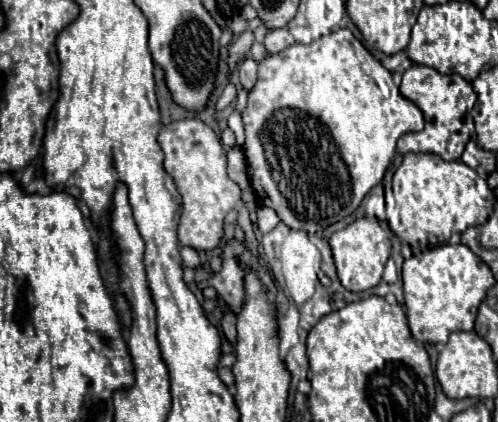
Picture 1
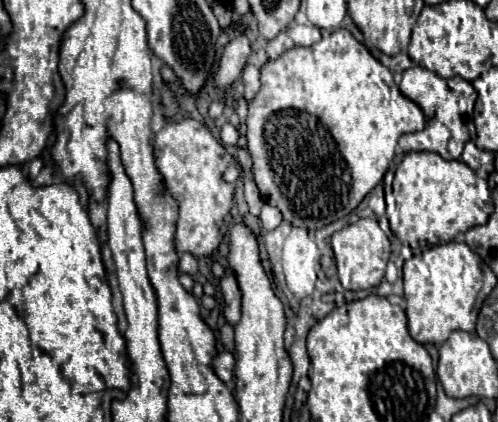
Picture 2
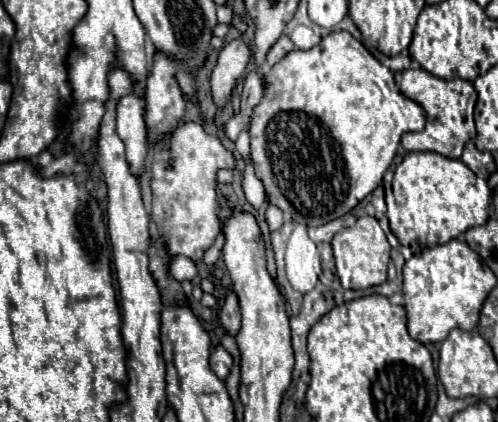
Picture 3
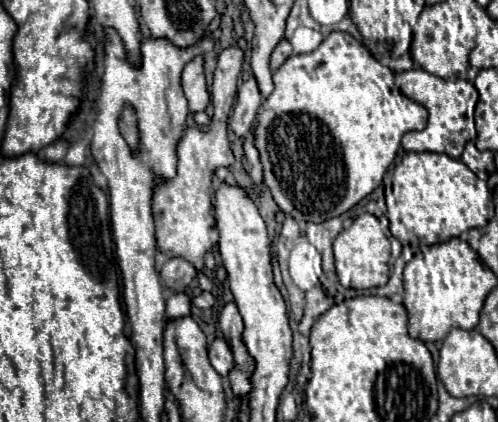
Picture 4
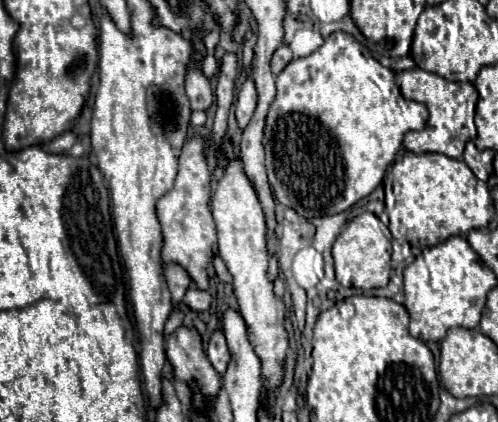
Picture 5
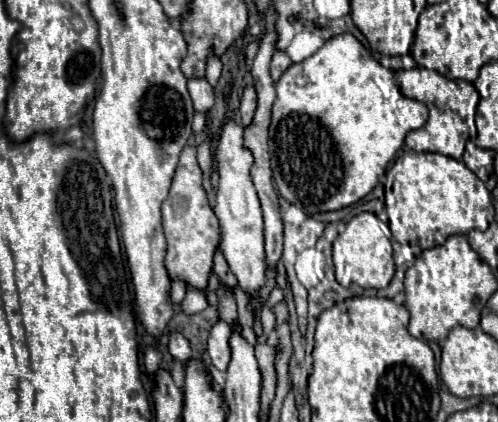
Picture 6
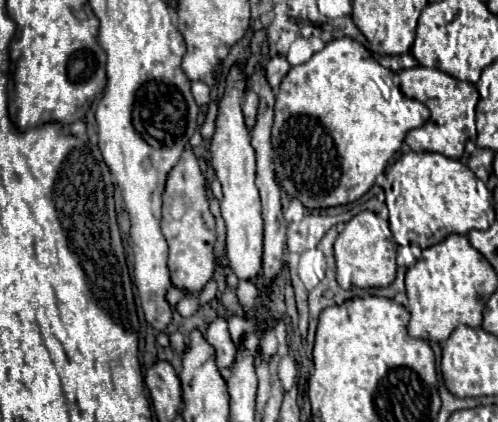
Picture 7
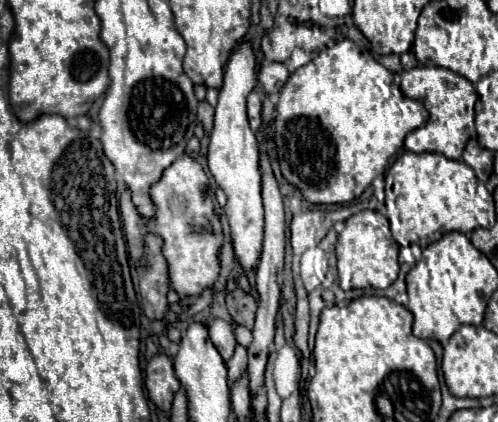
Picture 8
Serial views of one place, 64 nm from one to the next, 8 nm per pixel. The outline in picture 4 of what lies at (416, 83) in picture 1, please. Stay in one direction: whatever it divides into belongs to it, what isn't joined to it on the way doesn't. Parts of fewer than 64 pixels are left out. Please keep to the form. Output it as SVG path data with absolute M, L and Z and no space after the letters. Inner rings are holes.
M412 68L406 72L397 73L395 83L404 96L422 104L428 110L428 124L422 132L406 132L402 138L404 150L414 152L440 152L450 158L460 158L466 142L473 141L477 132L474 122L475 107L478 102L478 92L468 80L444 80L428 74L422 68Z

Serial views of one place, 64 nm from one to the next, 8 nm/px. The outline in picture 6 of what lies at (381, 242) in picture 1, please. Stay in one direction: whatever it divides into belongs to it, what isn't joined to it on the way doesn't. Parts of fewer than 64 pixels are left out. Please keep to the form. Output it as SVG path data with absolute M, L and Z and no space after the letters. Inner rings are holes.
M362 212L347 222L341 222L338 226L338 238L334 240L334 268L336 268L336 280L348 288L350 284L358 284L360 288L386 288L394 276L394 258L392 247L392 233L388 224L382 222L378 214Z

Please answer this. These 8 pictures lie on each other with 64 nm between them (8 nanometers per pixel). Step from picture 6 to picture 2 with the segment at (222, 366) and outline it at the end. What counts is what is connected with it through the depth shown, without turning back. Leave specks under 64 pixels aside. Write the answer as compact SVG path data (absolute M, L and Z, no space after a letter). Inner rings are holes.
M220 352L214 360L214 372L222 382L230 382L232 380L232 370L234 370L234 356L230 352Z

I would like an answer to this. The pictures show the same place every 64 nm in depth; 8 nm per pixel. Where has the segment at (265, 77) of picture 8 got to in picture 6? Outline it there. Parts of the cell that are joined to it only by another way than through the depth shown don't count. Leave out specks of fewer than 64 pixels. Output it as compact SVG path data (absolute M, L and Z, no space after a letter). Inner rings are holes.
M276 50L276 52L274 52L272 64L270 64L270 72L272 72L274 82L282 76L282 72L284 72L290 64L292 64L292 60L290 60L290 56L288 56L286 52L282 52L282 50Z

